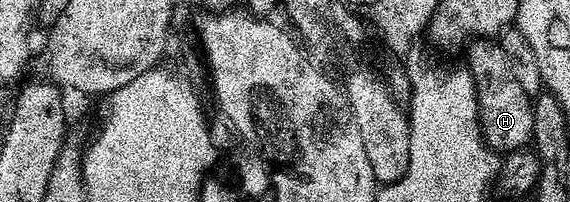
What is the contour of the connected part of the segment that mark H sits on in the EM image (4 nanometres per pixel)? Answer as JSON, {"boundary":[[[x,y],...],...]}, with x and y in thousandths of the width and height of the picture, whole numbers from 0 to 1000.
{"boundary":[[[837,183],[821,218],[819,347],[837,446],[837,574],[851,703],[874,757],[898,757],[923,723],[935,678],[935,520],[932,475],[911,421],[896,347],[896,302],[882,262],[877,208],[858,183]]]}

